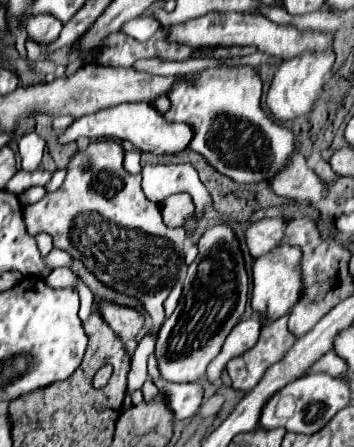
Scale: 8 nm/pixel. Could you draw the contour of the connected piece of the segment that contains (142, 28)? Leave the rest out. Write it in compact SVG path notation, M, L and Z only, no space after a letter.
M143 16L143 18L135 18L135 20L127 22L125 28L121 28L121 30L123 30L125 34L133 36L133 38L139 40L139 42L145 42L145 40L151 38L159 28L161 28L161 24L159 24L157 18Z

